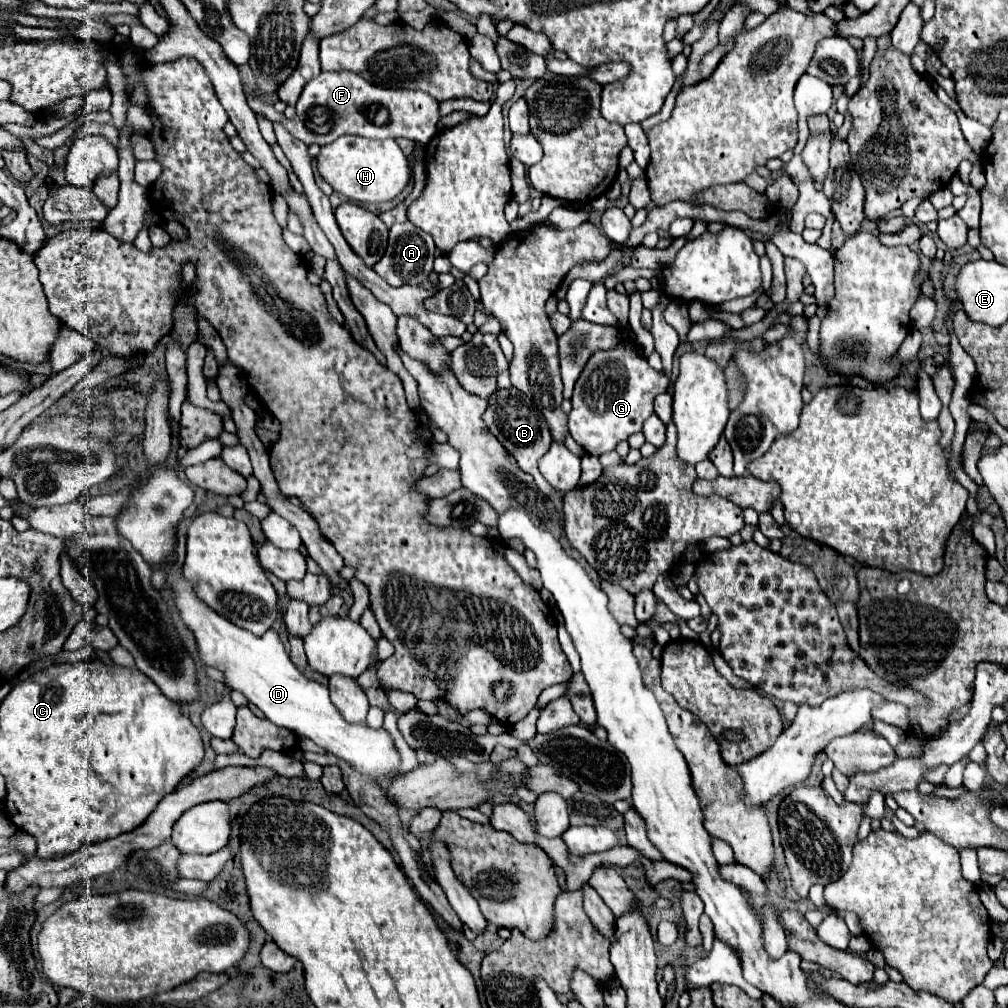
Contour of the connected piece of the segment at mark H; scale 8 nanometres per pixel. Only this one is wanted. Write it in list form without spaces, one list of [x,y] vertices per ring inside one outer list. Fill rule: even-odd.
[[[343,136],[333,144],[323,146],[317,156],[319,174],[333,186],[335,192],[347,196],[353,202],[387,202],[403,192],[409,184],[409,160],[393,138],[369,140],[359,136]]]

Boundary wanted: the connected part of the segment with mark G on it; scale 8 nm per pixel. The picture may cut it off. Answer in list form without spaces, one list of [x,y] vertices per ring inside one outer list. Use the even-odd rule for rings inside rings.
[[[621,342],[613,350],[597,350],[587,360],[573,392],[573,410],[569,412],[569,434],[585,452],[601,456],[615,450],[621,440],[641,432],[643,422],[653,414],[653,400],[665,392],[669,380],[663,372],[653,370],[637,344]]]

